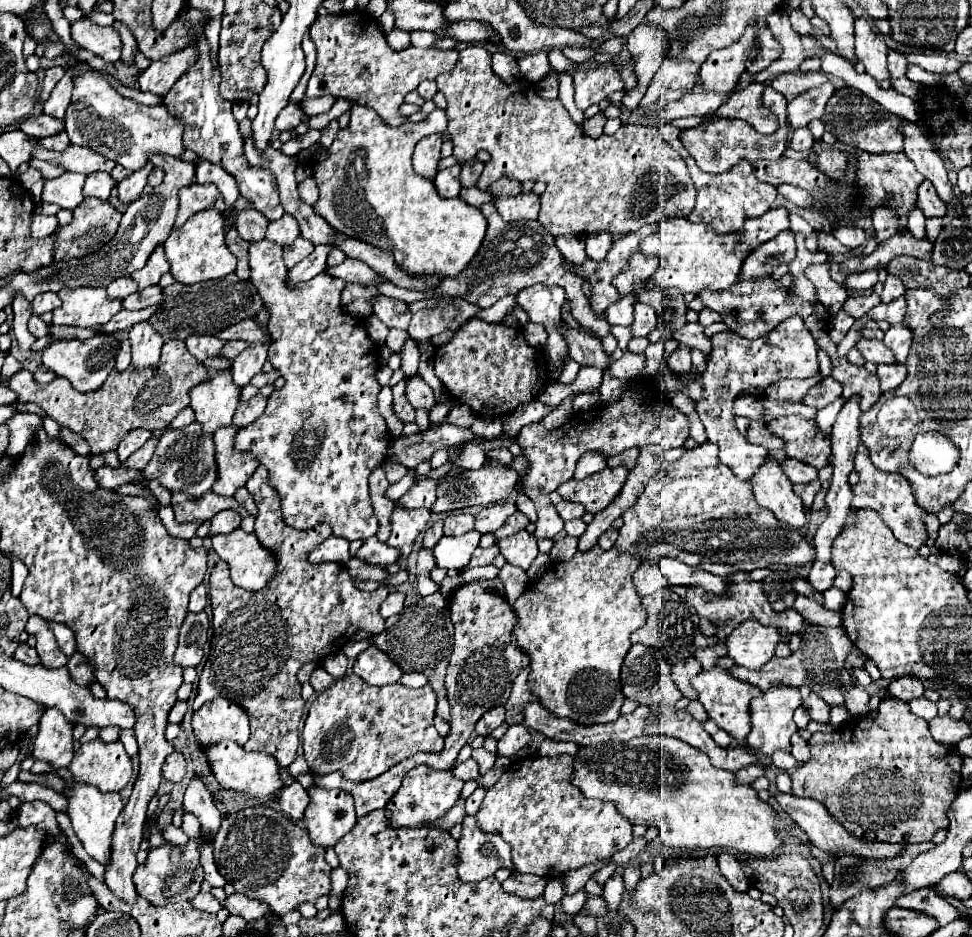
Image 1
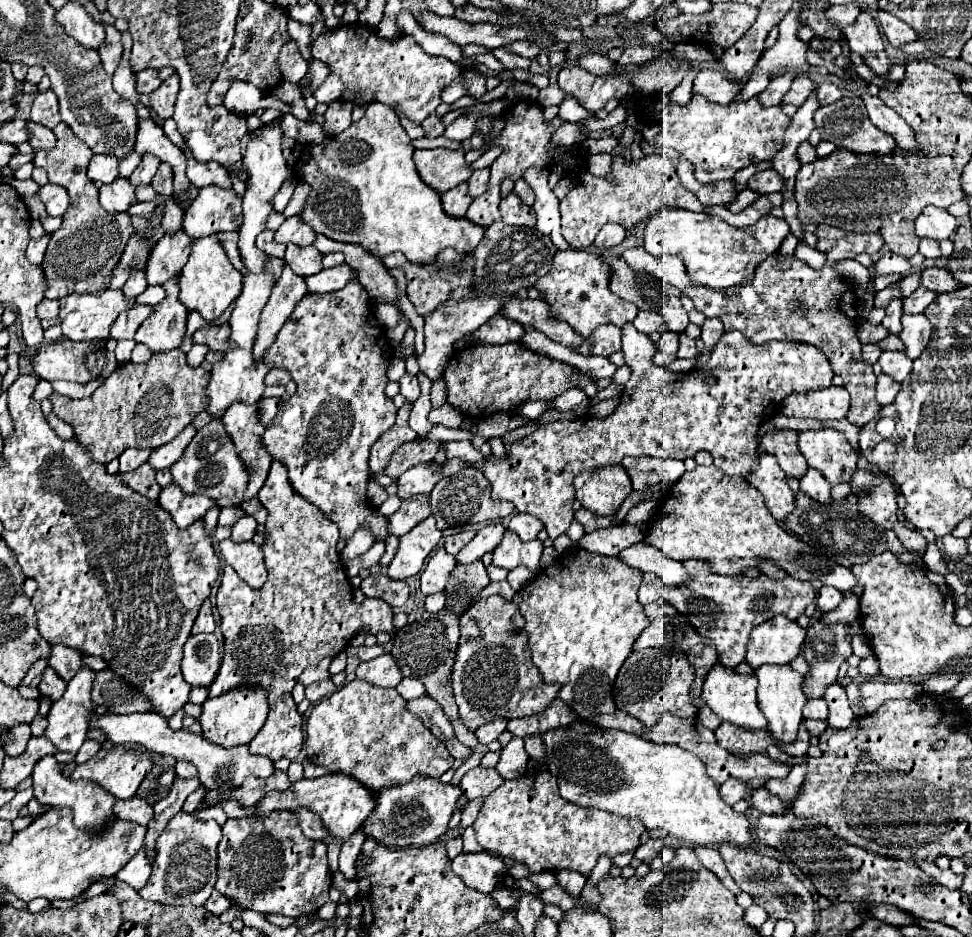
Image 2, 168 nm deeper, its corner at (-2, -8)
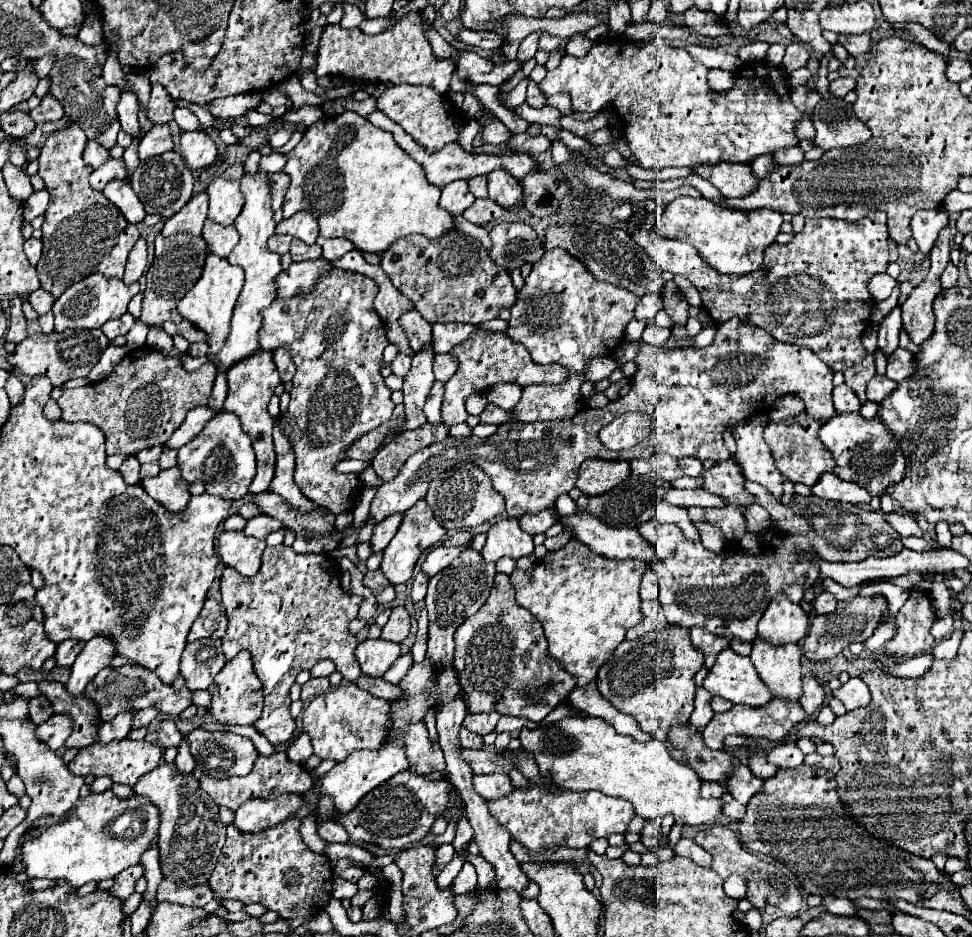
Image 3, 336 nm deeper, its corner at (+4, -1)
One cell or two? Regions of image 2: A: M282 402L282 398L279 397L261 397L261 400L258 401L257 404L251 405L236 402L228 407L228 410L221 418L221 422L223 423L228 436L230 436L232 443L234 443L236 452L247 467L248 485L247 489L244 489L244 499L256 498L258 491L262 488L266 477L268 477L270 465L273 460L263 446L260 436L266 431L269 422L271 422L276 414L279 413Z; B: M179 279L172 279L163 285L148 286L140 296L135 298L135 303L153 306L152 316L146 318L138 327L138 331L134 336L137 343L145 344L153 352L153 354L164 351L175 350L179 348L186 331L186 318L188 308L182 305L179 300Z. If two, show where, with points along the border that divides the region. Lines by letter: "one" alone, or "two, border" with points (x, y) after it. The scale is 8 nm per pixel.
A: two, border (257, 403), (257, 418), (266, 426)
B: two, border (163, 285), (165, 295), (161, 302), (153, 306)

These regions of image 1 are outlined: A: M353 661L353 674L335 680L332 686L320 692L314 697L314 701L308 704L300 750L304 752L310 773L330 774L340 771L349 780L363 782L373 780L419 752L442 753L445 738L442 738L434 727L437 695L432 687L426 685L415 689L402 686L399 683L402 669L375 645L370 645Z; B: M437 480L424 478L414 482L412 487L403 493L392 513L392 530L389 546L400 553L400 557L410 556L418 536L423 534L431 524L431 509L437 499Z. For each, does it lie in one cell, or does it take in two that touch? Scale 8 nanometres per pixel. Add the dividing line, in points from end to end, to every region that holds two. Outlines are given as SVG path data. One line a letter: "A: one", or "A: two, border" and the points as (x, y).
A: two, border (353, 674), (355, 673), (372, 685), (381, 686), (398, 682)
B: two, border (396, 505), (408, 509), (426, 507), (430, 510)

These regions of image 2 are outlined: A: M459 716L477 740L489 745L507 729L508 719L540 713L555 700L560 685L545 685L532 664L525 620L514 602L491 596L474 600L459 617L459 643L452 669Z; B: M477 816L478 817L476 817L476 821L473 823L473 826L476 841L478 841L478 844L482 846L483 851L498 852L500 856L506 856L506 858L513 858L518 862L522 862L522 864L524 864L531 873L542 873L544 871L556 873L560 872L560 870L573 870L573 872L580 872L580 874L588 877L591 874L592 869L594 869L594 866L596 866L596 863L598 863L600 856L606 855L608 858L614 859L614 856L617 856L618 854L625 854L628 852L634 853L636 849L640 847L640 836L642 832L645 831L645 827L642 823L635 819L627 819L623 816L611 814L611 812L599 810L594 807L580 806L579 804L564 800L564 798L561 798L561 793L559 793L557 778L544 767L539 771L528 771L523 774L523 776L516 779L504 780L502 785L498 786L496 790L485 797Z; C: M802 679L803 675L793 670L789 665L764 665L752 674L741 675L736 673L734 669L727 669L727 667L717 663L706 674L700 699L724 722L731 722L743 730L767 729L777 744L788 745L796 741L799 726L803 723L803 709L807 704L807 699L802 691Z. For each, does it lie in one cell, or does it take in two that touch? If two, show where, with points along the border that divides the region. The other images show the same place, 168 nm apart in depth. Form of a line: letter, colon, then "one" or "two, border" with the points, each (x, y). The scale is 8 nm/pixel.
A: two, border (507, 719), (502, 716), (493, 718), (483, 723), (474, 732)
B: one
C: two, border (754, 672), (756, 678), (756, 702), (758, 709), (764, 716), (766, 728)

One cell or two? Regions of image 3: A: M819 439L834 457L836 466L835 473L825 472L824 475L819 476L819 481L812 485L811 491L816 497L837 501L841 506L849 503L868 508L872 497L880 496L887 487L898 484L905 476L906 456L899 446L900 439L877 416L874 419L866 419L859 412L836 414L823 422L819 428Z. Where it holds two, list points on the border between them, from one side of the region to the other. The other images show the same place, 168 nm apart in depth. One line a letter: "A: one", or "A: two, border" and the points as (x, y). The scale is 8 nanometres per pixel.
A: two, border (834, 474), (844, 480), (863, 486), (872, 496)

